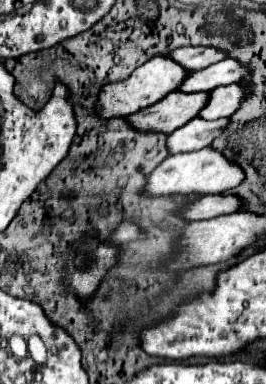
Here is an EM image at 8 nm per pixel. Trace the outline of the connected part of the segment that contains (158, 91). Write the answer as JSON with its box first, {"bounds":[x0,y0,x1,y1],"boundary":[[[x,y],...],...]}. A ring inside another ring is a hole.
{"bounds":[99,55,189,117],"boundary":[[[163,55],[153,57],[147,63],[143,63],[141,67],[137,67],[137,71],[133,71],[133,75],[129,79],[125,79],[121,83],[113,83],[113,87],[105,87],[101,91],[101,95],[99,95],[101,117],[137,113],[137,111],[161,101],[171,91],[175,91],[187,77],[189,77],[189,71],[185,67],[181,67],[177,61],[173,61],[171,57],[163,57]]]}

